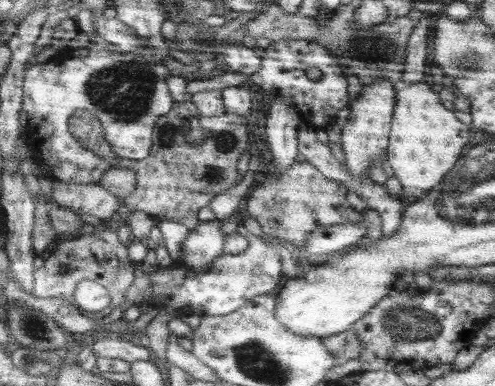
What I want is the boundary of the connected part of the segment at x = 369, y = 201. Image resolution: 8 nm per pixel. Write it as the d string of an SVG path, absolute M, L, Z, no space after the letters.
M302 127L300 133L298 133L298 141L300 141L300 155L306 159L306 163L314 165L324 177L330 177L332 181L338 181L338 183L346 185L346 189L348 189L350 193L356 193L356 195L366 203L368 211L378 213L378 217L380 217L378 223L380 223L380 235L382 235L382 237L392 237L394 231L398 231L398 227L400 227L400 219L402 219L402 213L404 213L404 209L402 209L402 197L400 197L400 195L388 195L386 187L374 183L372 179L362 179L362 181L360 181L360 179L354 179L354 177L346 171L344 163L338 163L338 161L330 155L328 147L326 147L324 143L316 141L316 133L314 133L314 129L306 129L306 127Z

